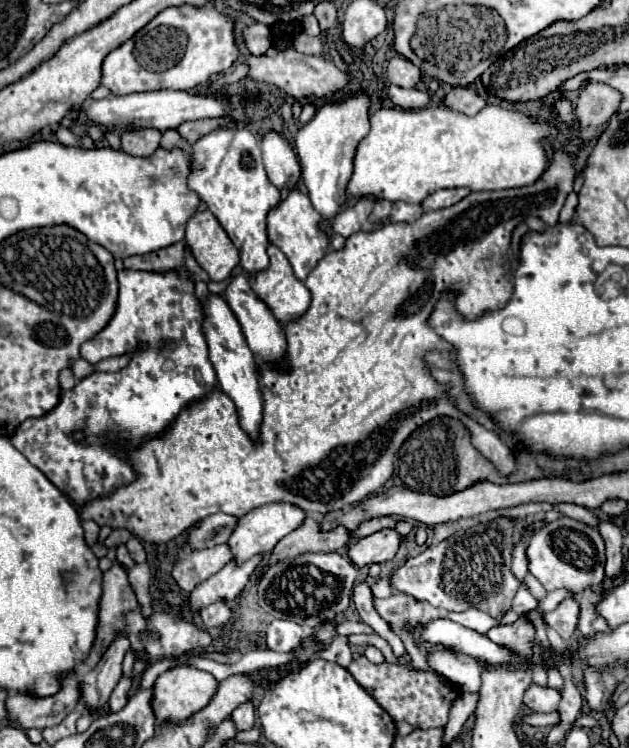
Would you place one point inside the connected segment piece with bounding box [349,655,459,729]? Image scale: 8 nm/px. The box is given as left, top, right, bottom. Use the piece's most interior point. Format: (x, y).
(423, 698)

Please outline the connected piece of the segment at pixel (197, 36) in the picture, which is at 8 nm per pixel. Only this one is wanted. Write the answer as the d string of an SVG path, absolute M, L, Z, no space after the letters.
M189 5L169 7L149 21L135 37L113 49L103 61L101 85L113 95L157 91L157 89L195 89L205 85L215 73L227 71L237 59L233 23L215 7L193 9Z

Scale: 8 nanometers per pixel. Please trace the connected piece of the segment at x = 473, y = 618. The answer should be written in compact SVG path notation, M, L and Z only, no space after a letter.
M471 607L471 609L463 611L463 613L447 613L445 609L433 609L433 617L429 617L425 621L425 625L429 621L435 621L435 619L451 619L455 623L461 623L467 629L473 629L473 631L481 633L481 635L485 635L495 625L495 619L491 615L487 615L487 613L483 613L483 611L475 609L475 607Z

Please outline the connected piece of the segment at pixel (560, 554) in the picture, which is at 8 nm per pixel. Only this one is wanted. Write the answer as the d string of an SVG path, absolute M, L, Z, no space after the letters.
M571 517L555 519L539 529L527 545L527 559L529 571L547 591L563 587L573 593L581 593L585 587L603 583L605 579L605 545L599 531Z

